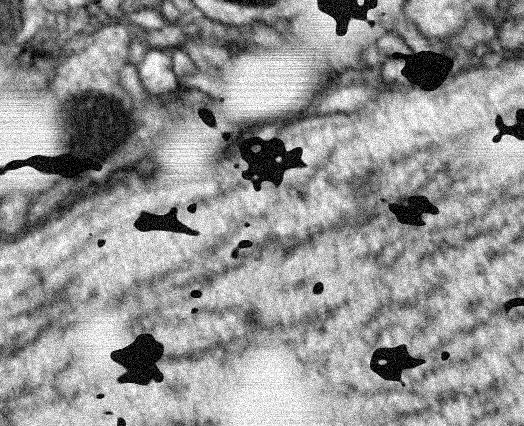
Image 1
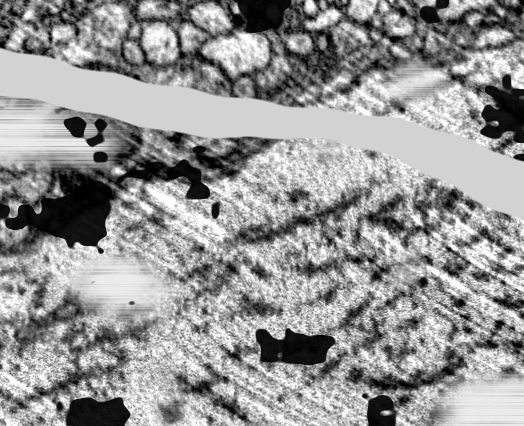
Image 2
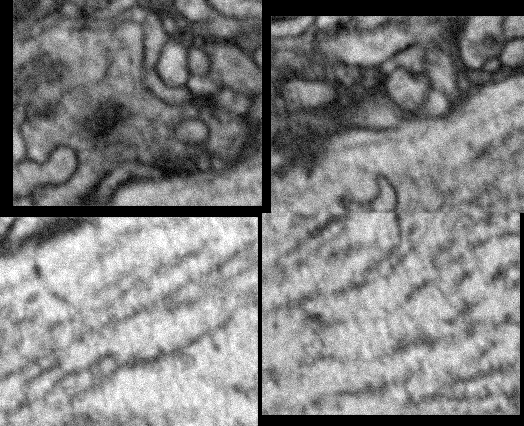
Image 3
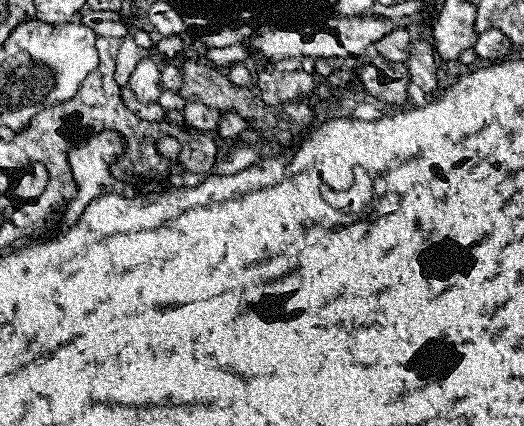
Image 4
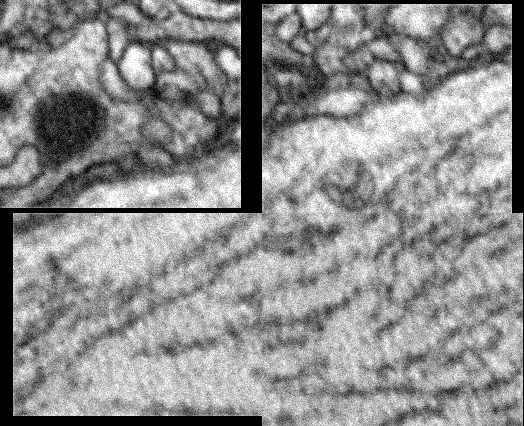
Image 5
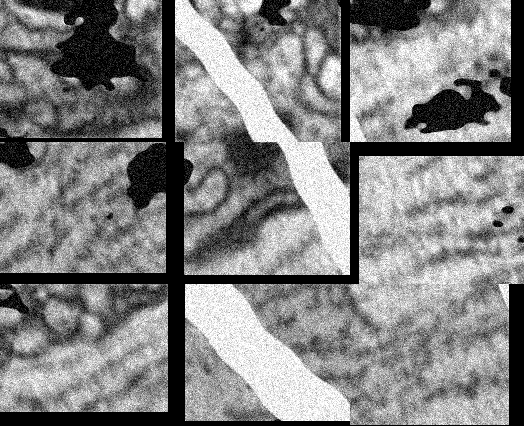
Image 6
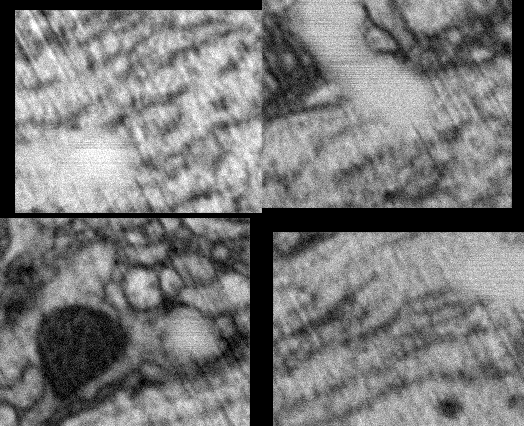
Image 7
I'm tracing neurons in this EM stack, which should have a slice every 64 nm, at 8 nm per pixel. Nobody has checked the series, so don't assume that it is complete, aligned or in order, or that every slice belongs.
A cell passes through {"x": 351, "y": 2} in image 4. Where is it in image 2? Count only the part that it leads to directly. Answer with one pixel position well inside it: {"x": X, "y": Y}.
{"x": 364, "y": 5}

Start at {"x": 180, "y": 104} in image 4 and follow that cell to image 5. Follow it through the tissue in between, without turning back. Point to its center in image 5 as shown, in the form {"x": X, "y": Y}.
{"x": 181, "y": 80}

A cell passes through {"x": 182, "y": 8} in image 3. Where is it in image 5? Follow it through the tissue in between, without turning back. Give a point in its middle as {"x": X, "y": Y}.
{"x": 150, "y": 8}

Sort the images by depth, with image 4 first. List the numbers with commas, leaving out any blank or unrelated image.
4, 3, 6, 5, 1, 7, 2

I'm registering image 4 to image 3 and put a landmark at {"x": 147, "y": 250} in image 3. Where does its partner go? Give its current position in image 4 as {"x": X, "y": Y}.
{"x": 136, "y": 252}

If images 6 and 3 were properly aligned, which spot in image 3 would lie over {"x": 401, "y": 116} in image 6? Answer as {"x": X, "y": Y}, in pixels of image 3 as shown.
{"x": 228, "y": 255}

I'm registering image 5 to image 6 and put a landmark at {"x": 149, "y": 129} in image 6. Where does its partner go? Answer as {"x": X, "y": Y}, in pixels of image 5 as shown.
{"x": 322, "y": 125}

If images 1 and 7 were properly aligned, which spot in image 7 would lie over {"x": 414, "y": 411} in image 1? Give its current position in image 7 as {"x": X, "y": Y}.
{"x": 167, "y": 207}

